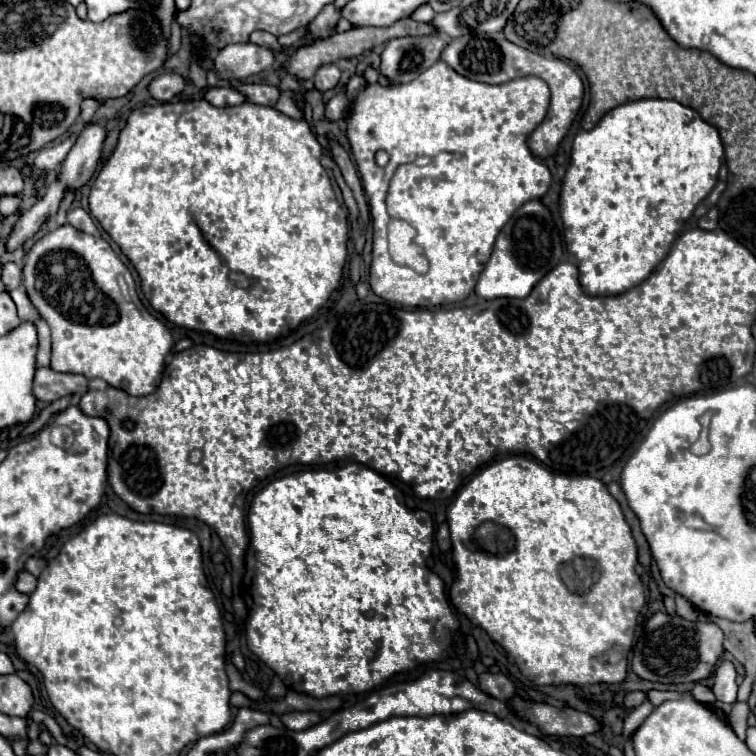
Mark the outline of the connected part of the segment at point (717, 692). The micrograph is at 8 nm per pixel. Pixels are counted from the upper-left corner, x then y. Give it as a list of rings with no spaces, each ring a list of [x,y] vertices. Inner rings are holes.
[[[722,660],[718,664],[718,670],[716,670],[716,676],[712,682],[712,692],[718,702],[724,702],[724,704],[736,702],[736,692],[738,692],[736,668],[730,660]]]

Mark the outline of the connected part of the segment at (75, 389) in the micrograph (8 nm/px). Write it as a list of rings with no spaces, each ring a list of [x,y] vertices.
[[[38,368],[34,376],[34,398],[40,402],[54,402],[68,394],[84,394],[88,390],[86,376],[62,374],[52,368]]]

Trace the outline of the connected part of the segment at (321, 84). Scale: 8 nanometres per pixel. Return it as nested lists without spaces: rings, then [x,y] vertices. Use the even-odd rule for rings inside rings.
[[[324,64],[318,68],[316,76],[314,76],[314,86],[320,92],[328,92],[332,90],[336,84],[340,82],[340,70],[336,64]]]

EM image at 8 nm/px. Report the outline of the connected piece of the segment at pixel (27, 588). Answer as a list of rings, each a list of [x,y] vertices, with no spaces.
[[[18,572],[18,578],[16,578],[14,586],[22,594],[32,594],[32,590],[36,588],[36,576],[32,576],[30,572]]]

